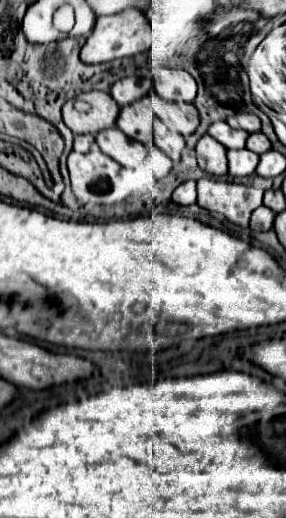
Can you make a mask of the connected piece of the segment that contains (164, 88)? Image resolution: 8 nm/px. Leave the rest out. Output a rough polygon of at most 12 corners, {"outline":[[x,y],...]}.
{"outline":[[158,69],[154,89],[166,101],[192,103],[196,81],[184,69]]}

